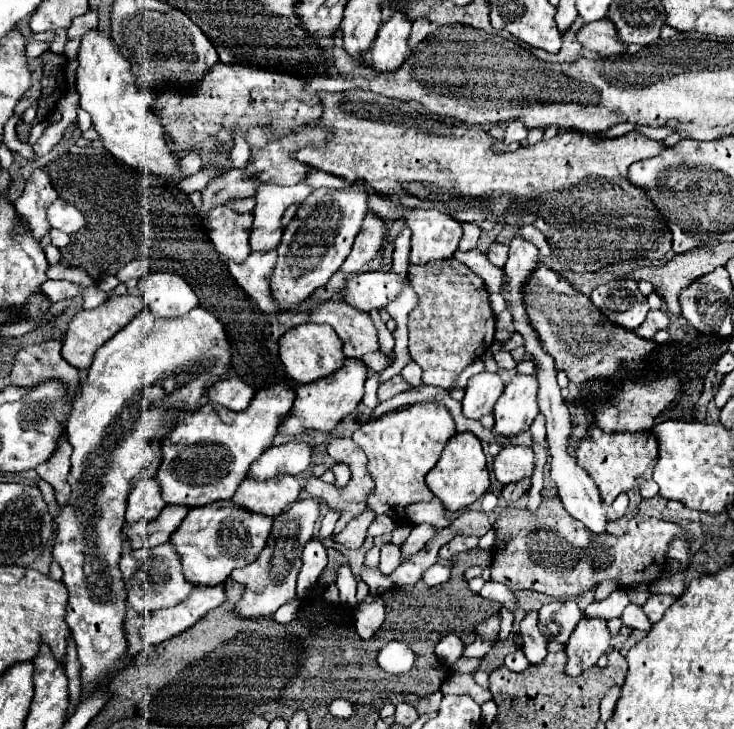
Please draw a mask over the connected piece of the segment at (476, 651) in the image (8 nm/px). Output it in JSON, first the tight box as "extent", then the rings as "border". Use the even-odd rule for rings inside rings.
{"extent":[464,638,496,658],"border":[[[476,638],[470,646],[466,646],[466,650],[464,650],[464,656],[468,656],[468,658],[484,658],[488,652],[490,652],[490,648],[494,646],[494,642],[496,640],[488,640],[488,638]]]}

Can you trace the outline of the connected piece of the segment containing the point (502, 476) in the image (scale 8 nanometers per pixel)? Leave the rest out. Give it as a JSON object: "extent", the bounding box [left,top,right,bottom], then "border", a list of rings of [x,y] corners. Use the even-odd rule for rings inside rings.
{"extent":[494,446,536,484],"border":[[[504,446],[494,460],[494,476],[500,484],[518,484],[532,476],[536,456],[530,446]]]}

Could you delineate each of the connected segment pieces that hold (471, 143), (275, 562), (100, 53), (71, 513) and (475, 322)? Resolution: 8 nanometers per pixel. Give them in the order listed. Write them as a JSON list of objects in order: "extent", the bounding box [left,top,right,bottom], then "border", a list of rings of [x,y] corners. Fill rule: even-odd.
[{"extent":[294,92,672,274],"border":[[[322,92],[320,98],[324,114],[316,124],[332,126],[334,134],[326,148],[314,150],[308,146],[294,154],[300,162],[306,162],[316,170],[348,182],[364,180],[366,186],[378,194],[400,200],[406,208],[438,208],[458,222],[472,222],[482,230],[490,230],[490,222],[516,226],[532,224],[544,232],[560,268],[576,274],[598,272],[608,264],[626,260],[660,260],[672,250],[672,234],[666,220],[650,202],[648,194],[628,182],[630,164],[658,156],[666,148],[662,140],[630,132],[596,142],[592,134],[568,130],[556,134],[552,140],[540,140],[534,146],[520,146],[512,152],[494,152],[494,136],[482,128],[466,128],[462,122],[454,122],[454,118],[438,118],[418,102],[398,102],[368,92]]]},{"extent":[230,500,318,618],"border":[[[298,500],[278,518],[274,518],[274,528],[268,538],[266,550],[260,552],[258,560],[246,568],[238,568],[230,574],[232,580],[244,586],[244,594],[236,604],[236,612],[242,618],[266,618],[272,616],[282,604],[292,602],[296,596],[296,580],[302,568],[302,548],[314,534],[314,524],[318,520],[318,502],[316,500]]]},{"extent":[76,30,180,182],"border":[[[100,30],[88,32],[80,44],[76,92],[80,94],[78,106],[90,114],[92,126],[108,152],[128,166],[150,170],[158,176],[166,176],[172,182],[180,182],[178,158],[168,150],[158,116],[150,110],[152,96],[138,88],[130,62],[122,58],[110,36],[100,34]]]},{"extent":[54,308,230,684],"border":[[[144,308],[130,324],[126,324],[114,338],[110,338],[94,356],[94,362],[92,366],[88,368],[88,376],[86,380],[82,382],[80,386],[80,394],[76,396],[74,400],[74,406],[72,406],[72,414],[68,418],[68,424],[66,424],[66,434],[68,434],[68,442],[72,444],[74,452],[72,452],[72,472],[68,476],[68,482],[72,486],[72,498],[70,498],[70,506],[62,508],[60,510],[60,516],[58,516],[58,536],[56,536],[56,544],[54,544],[54,560],[60,564],[60,568],[64,570],[64,576],[62,576],[62,582],[66,584],[68,588],[68,608],[66,608],[66,624],[70,626],[72,630],[72,638],[76,642],[76,648],[78,648],[78,658],[80,658],[80,664],[82,664],[82,684],[90,684],[90,682],[96,682],[100,684],[106,676],[104,676],[104,670],[108,670],[112,666],[114,660],[118,660],[124,652],[126,652],[126,634],[124,634],[124,628],[122,628],[122,622],[124,622],[124,614],[126,614],[126,592],[124,592],[124,584],[122,584],[122,574],[118,570],[118,560],[120,560],[120,554],[122,554],[122,526],[124,526],[124,512],[126,512],[126,498],[130,494],[130,488],[132,488],[132,478],[138,476],[154,458],[154,452],[150,448],[150,440],[154,436],[154,432],[158,428],[164,426],[170,428],[172,426],[172,420],[178,416],[178,404],[186,404],[188,410],[194,410],[198,404],[200,404],[200,398],[206,390],[206,386],[214,384],[216,380],[220,380],[224,376],[224,372],[230,368],[230,344],[226,340],[226,332],[224,332],[224,326],[206,310],[202,308],[194,308],[192,312],[180,316],[180,318],[158,318],[152,314],[150,308]],[[166,398],[166,408],[160,406],[160,402]]]},{"extent":[408,256,496,388],"border":[[[454,256],[424,266],[408,268],[410,286],[418,294],[416,308],[408,314],[408,348],[424,372],[424,382],[450,388],[458,374],[478,360],[494,342],[496,318],[488,302],[484,280]]]}]

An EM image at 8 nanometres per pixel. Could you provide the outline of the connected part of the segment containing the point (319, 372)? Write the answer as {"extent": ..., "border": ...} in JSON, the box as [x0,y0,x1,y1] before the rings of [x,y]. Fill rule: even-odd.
{"extent":[278,322,346,384],"border":[[[312,322],[300,324],[298,328],[292,328],[282,336],[278,346],[280,346],[280,360],[284,364],[288,378],[292,378],[298,384],[310,384],[320,378],[326,378],[334,374],[334,370],[338,370],[346,360],[342,352],[342,340],[328,324],[312,324]]]}

